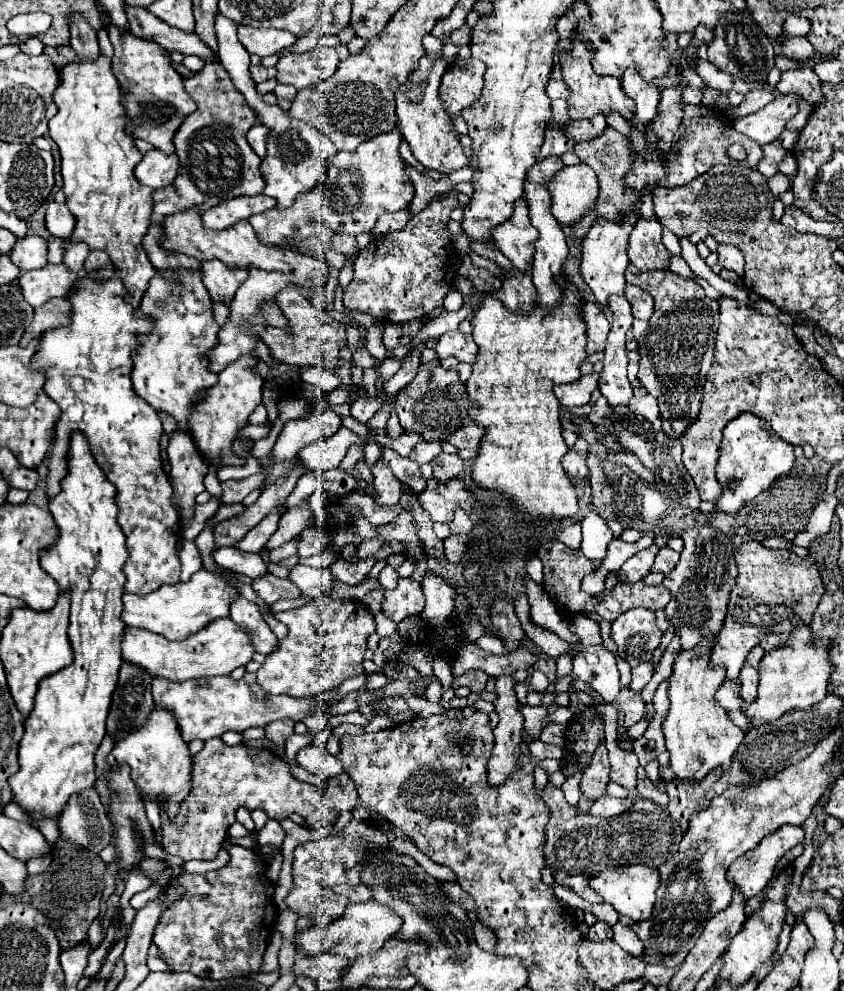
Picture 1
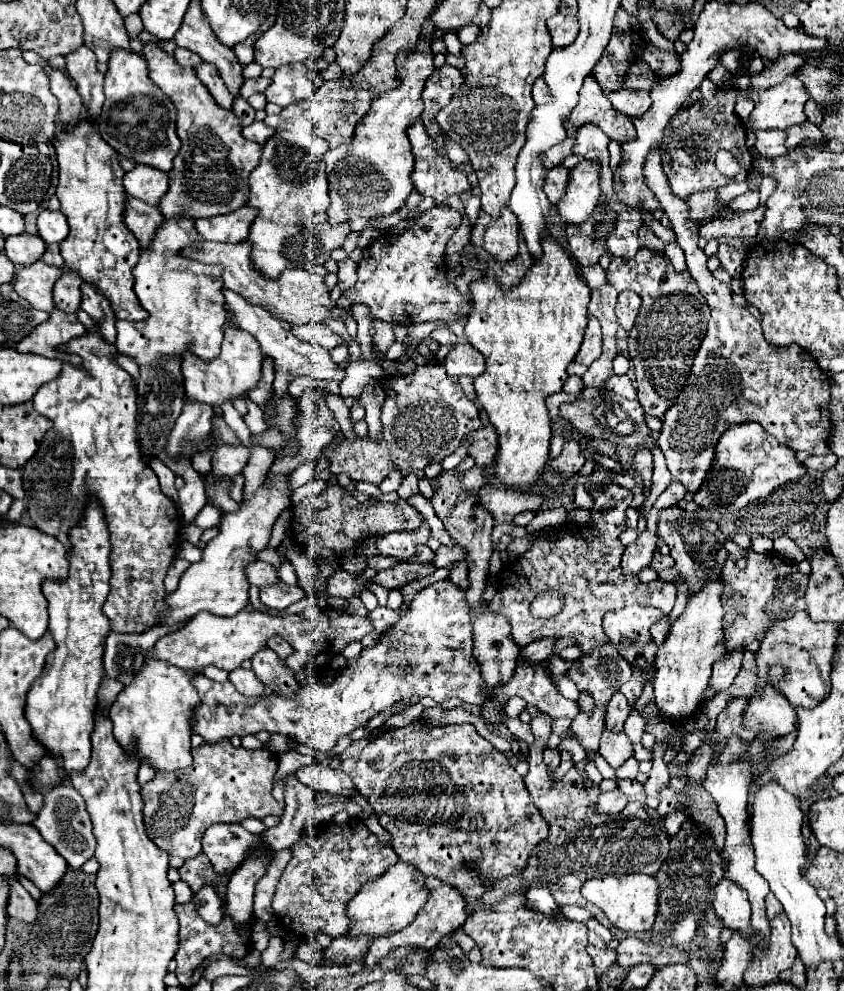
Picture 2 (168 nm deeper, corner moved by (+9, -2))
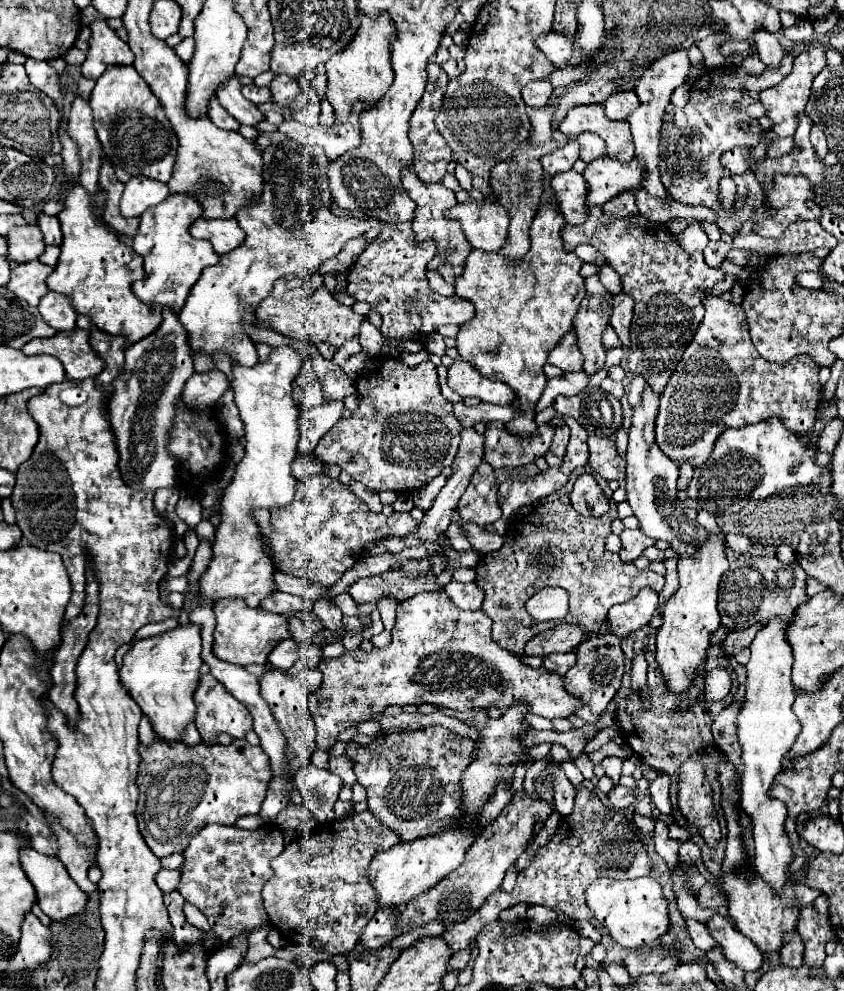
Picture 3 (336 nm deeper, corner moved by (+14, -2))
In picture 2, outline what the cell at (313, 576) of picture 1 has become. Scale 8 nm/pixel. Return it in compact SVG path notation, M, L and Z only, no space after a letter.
M337 569L335 573L331 573L331 577L327 579L327 585L323 589L323 593L327 593L329 597L341 597L341 599L349 599L353 595L357 595L361 591L361 583L357 583L355 575L347 573L345 569Z

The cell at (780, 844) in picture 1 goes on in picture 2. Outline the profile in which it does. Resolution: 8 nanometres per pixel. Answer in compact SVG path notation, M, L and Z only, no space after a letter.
M731 879L719 881L719 885L715 887L713 907L715 907L715 913L723 921L723 927L739 931L741 935L749 935L751 905L747 901L745 889L735 885L735 881Z

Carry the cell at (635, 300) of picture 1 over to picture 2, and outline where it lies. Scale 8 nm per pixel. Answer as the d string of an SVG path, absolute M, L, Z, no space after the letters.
M621 291L619 293L615 313L617 313L617 319L619 319L621 327L625 327L629 331L635 323L635 317L637 317L639 309L641 309L641 297L637 293L633 293L633 291Z

